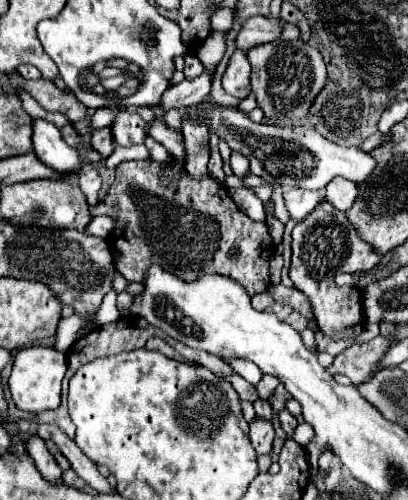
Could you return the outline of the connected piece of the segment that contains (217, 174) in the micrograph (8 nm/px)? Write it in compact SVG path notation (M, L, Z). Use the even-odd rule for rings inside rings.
M208 130L211 146L211 154L208 162L208 174L213 178L220 186L224 186L225 173L223 172L223 161L219 153L219 138L212 131Z

